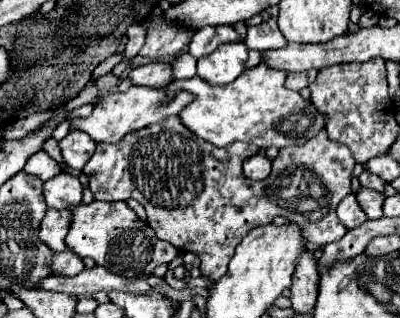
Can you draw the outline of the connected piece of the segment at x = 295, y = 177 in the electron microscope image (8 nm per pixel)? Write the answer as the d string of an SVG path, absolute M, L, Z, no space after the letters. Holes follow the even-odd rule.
M174 115L150 127L138 129L136 133L128 133L128 137L124 137L124 141L118 141L116 145L96 145L94 155L90 157L88 165L84 165L82 171L90 179L94 199L128 201L132 197L140 201L146 209L148 225L154 229L154 233L160 239L172 243L180 251L182 249L194 251L200 257L199 268L202 275L210 277L212 281L220 279L226 273L228 261L232 259L236 245L246 237L246 233L258 225L272 223L274 217L286 217L294 221L312 249L318 249L326 243L344 237L346 229L336 217L336 207L346 195L352 193L350 179L356 165L346 145L340 145L338 141L328 141L328 133L326 129L322 129L314 139L310 139L302 147L280 149L278 157L272 161L270 177L262 181L250 181L248 177L244 177L242 173L242 161L246 157L244 151L246 151L244 143L214 147L212 143L196 137L190 129L182 125L180 117ZM310 187L318 191L318 201L308 197Z

